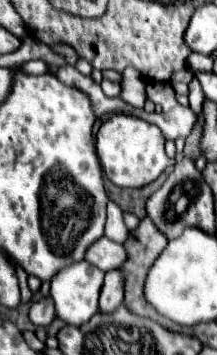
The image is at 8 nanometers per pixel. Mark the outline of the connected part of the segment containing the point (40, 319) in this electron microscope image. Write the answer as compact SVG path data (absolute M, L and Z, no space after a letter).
M50 296L34 302L30 306L30 312L28 312L28 318L32 324L36 326L48 326L54 318L56 318L56 310L54 310L54 300Z

